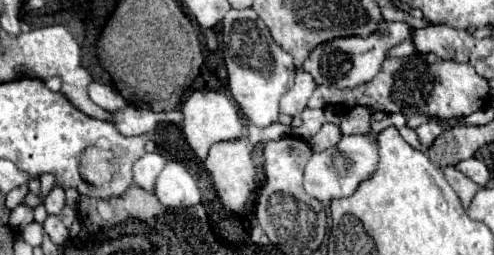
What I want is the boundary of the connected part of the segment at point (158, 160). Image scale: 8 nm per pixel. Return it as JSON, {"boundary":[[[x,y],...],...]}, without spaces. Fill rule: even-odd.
{"boundary":[[[146,153],[132,167],[134,185],[138,185],[138,187],[142,187],[146,191],[152,191],[154,181],[156,181],[156,177],[158,177],[158,173],[160,173],[160,169],[164,165],[166,165],[166,159],[160,153]]]}

